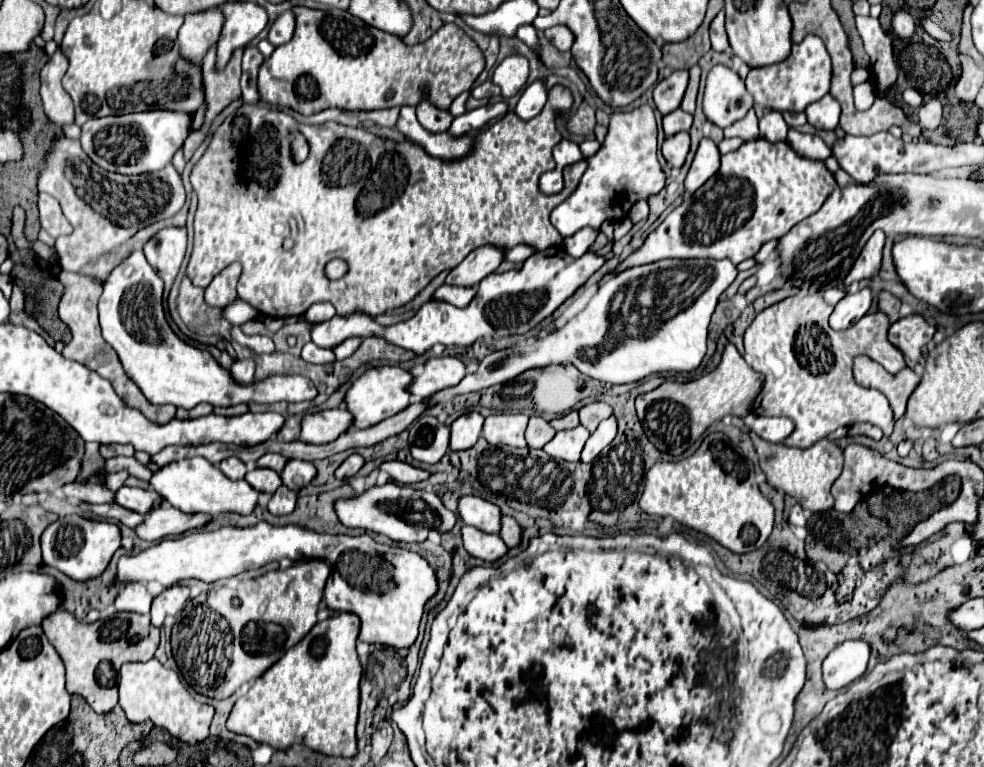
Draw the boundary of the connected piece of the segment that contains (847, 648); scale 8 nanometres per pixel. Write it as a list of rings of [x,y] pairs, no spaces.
[[[844,641],[838,645],[822,665],[824,683],[828,689],[842,689],[860,679],[870,661],[870,645],[866,641]]]

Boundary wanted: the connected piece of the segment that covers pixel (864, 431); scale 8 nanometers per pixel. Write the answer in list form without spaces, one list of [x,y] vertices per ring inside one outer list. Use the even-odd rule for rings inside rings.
[[[856,423],[856,425],[852,425],[848,435],[866,435],[866,437],[872,437],[876,441],[882,439],[882,431],[878,427],[874,427],[874,425],[870,425],[870,423]]]

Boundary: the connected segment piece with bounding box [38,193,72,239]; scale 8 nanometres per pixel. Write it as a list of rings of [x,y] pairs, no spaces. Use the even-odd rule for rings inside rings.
[[[40,193],[38,207],[40,207],[40,223],[54,239],[60,235],[72,233],[72,225],[70,225],[70,221],[66,221],[62,207],[58,205],[58,201],[54,201],[54,197]]]

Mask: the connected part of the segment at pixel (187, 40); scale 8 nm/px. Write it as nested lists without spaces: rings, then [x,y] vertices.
[[[210,9],[204,13],[194,13],[184,17],[184,25],[178,33],[180,55],[194,67],[202,69],[202,61],[212,45],[220,37],[224,17],[220,9]]]

